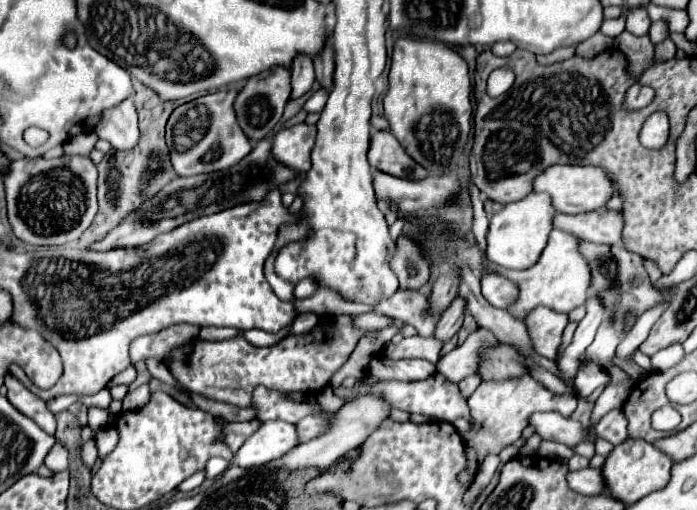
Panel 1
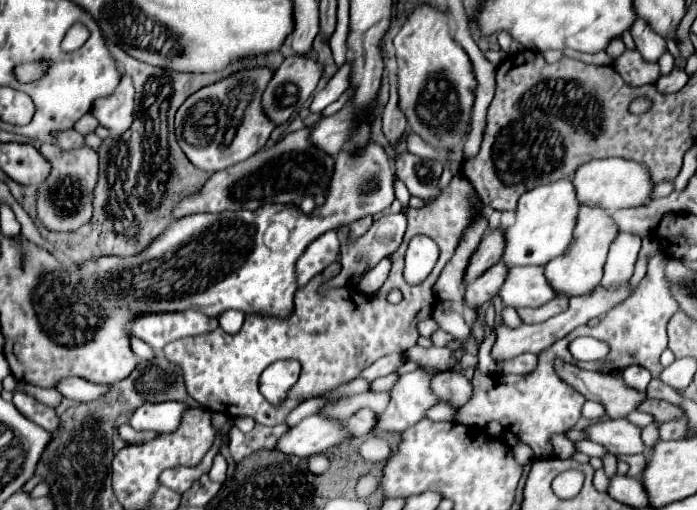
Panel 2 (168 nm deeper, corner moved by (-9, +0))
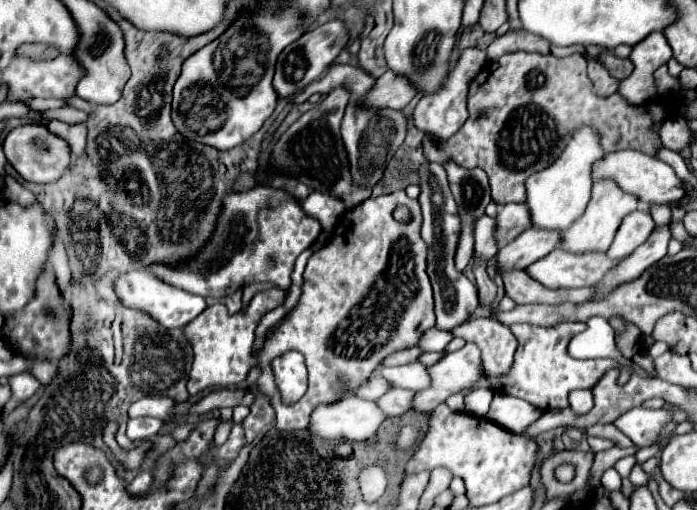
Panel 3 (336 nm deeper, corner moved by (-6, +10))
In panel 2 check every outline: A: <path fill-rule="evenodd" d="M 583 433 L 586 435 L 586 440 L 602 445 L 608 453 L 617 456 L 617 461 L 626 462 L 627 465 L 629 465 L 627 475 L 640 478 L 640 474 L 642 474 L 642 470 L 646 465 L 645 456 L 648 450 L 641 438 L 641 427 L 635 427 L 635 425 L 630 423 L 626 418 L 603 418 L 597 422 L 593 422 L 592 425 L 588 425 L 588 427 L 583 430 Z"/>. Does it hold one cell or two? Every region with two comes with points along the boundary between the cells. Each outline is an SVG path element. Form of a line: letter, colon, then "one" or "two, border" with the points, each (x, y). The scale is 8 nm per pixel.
A: two, border (645, 454), (638, 452), (629, 454), (619, 453), (616, 455)

